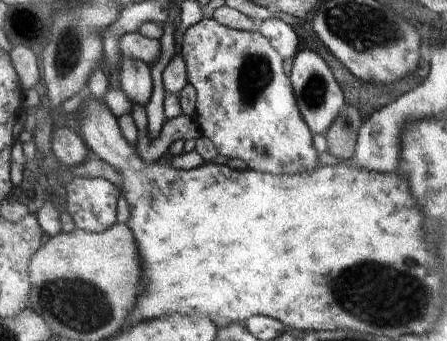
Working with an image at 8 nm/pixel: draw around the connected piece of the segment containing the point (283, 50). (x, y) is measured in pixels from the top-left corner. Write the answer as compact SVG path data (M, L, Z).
M279 18L267 19L258 25L257 31L266 36L272 44L275 51L287 61L293 60L297 55L299 47L299 37L289 24Z

